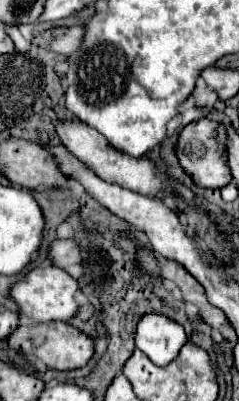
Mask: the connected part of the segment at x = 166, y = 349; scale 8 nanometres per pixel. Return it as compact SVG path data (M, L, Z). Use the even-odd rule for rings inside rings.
M144 315L136 329L136 347L144 351L152 363L168 365L176 359L184 343L188 341L186 331L180 323L166 315Z

